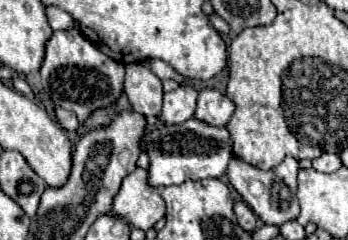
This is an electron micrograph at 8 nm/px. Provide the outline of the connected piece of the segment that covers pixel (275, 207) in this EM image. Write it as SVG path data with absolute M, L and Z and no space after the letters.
M231 158L227 176L233 188L241 194L241 198L249 204L249 208L265 222L265 224L285 224L289 220L295 220L299 216L299 200L295 198L297 194L297 172L299 172L299 162L295 158L285 158L277 168L263 172L255 166L249 166L241 162L239 158Z

